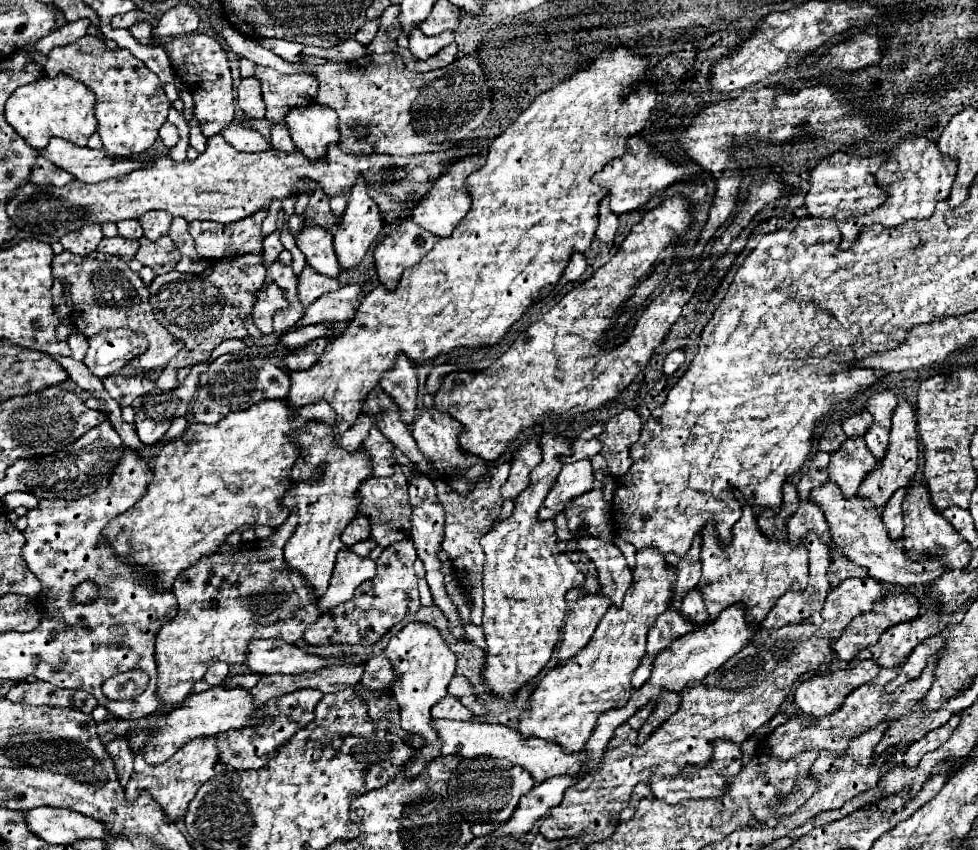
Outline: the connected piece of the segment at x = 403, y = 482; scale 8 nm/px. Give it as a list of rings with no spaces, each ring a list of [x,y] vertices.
[[[395,464],[393,470],[395,470],[395,474],[389,478],[367,478],[365,482],[361,482],[361,488],[357,492],[359,514],[365,514],[371,524],[369,540],[373,540],[381,548],[387,548],[389,544],[407,538],[409,530],[411,530],[411,526],[409,526],[411,504],[409,504],[409,496],[407,496],[407,476],[403,474],[405,468]]]

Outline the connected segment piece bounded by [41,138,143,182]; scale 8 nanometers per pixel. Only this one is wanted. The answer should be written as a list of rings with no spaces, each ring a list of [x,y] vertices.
[[[61,138],[49,140],[45,150],[41,150],[41,156],[45,156],[55,166],[67,170],[81,182],[103,182],[109,178],[119,178],[143,166],[143,162],[117,160],[105,150],[81,148]]]

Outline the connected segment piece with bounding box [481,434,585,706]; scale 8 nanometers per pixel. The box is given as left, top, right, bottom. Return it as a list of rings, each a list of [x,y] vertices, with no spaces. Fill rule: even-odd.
[[[543,434],[541,450],[543,450],[543,460],[533,470],[529,488],[525,488],[517,496],[513,514],[507,520],[495,524],[489,530],[489,534],[481,538],[481,546],[487,556],[485,568],[483,568],[483,624],[481,624],[485,632],[487,648],[485,648],[485,668],[481,670],[481,682],[489,688],[491,698],[503,700],[507,706],[515,706],[515,696],[519,688],[525,682],[533,680],[549,662],[555,650],[555,644],[559,642],[559,636],[563,630],[563,618],[567,614],[565,594],[571,588],[583,586],[585,582],[585,576],[581,574],[577,564],[571,562],[565,552],[557,550],[557,536],[555,536],[553,520],[545,520],[545,522],[537,520],[537,510],[543,504],[547,492],[551,490],[551,484],[555,482],[563,466],[557,458],[571,454],[571,440]]]

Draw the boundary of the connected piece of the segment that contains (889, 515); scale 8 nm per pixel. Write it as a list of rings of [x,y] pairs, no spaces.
[[[899,488],[893,498],[889,498],[889,504],[885,504],[881,518],[889,530],[891,538],[899,538],[903,532],[903,500],[907,498],[907,488]]]

